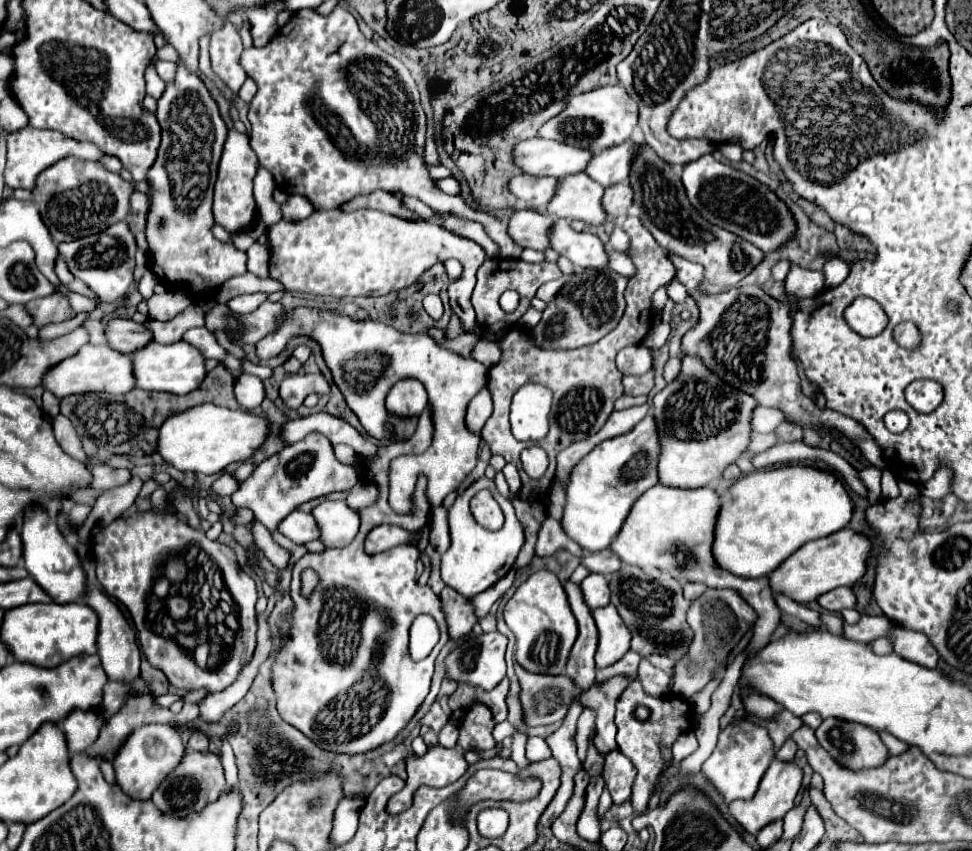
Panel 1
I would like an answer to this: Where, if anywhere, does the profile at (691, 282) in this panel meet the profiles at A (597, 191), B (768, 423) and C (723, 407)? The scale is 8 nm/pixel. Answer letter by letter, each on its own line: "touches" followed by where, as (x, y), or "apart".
A: apart
B: touches (775, 407)
C: touches (722, 378)

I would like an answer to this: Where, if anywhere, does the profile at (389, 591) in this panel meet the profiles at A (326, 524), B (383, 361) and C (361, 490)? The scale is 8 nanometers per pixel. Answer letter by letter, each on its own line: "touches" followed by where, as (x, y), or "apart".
A: touches (354, 536)
B: touches (432, 431)
C: touches (378, 494)

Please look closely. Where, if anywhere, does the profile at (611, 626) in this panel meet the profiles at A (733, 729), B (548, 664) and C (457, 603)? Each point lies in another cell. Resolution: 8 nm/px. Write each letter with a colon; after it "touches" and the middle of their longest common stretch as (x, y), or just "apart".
A: apart
B: apart
C: apart

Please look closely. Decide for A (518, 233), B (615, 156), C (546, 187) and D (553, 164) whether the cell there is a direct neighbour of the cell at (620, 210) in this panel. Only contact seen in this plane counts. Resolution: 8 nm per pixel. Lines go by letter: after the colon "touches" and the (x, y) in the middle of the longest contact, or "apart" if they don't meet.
A: apart
B: touches (617, 182)
C: apart
D: apart

